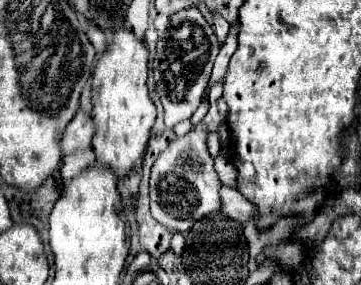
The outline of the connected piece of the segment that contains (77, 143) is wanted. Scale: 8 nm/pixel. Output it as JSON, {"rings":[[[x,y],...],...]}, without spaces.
{"rings":[[[77,111],[77,115],[67,125],[63,137],[61,137],[61,151],[63,155],[71,155],[75,151],[83,151],[91,147],[89,137],[93,135],[93,121],[91,115],[85,115],[83,111]]]}

